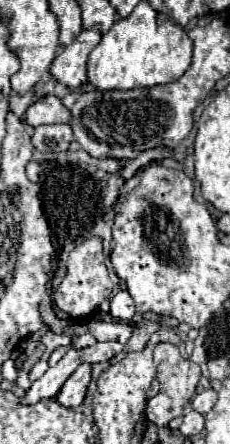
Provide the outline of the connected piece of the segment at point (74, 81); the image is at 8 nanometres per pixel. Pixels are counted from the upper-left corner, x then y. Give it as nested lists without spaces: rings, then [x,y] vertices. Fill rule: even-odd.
[[[84,29],[72,45],[64,47],[64,51],[54,59],[50,67],[50,73],[56,77],[56,81],[64,83],[70,89],[78,89],[84,83],[88,83],[86,61],[92,49],[100,43],[100,39],[102,39],[100,31]]]

